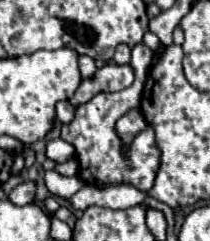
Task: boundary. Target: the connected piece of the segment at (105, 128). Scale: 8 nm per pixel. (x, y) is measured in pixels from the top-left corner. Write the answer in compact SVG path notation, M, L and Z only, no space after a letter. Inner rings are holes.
M139 44L131 50L133 58L131 64L147 64L145 70L135 70L135 82L121 90L121 92L103 92L91 98L85 104L79 104L75 108L75 118L69 124L61 126L61 138L69 142L75 148L75 158L79 162L79 178L85 184L95 184L97 188L107 188L107 186L119 186L119 184L131 184L141 192L151 190L157 170L159 170L159 160L161 152L155 144L155 132L151 126L147 130L141 130L129 146L123 146L121 138L115 132L115 122L127 114L133 108L139 108L141 92L143 92L143 82L147 78L147 70L153 58L153 52L145 46Z

